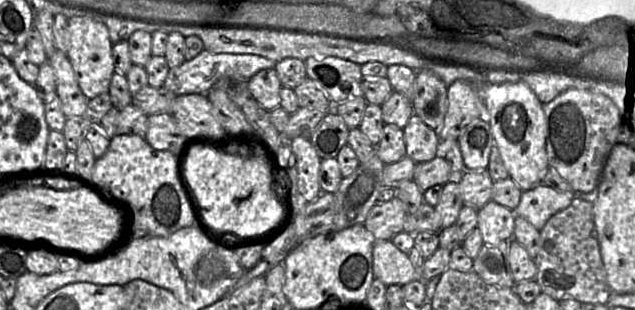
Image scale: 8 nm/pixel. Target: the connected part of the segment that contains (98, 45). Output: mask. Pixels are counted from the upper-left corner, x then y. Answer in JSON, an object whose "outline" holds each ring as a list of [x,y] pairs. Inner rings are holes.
{"outline":[[[72,17],[68,18],[67,31],[68,50],[66,56],[82,93],[88,99],[108,93],[114,74],[114,60],[112,54],[113,43],[109,37],[107,27],[91,18]]]}

